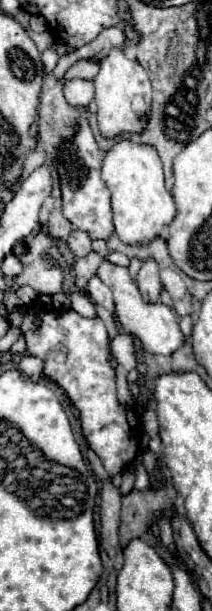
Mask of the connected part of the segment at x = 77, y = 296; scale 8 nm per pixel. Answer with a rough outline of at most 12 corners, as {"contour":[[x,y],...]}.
{"contour":[[68,293],[70,307],[82,317],[96,317],[88,297]]}

